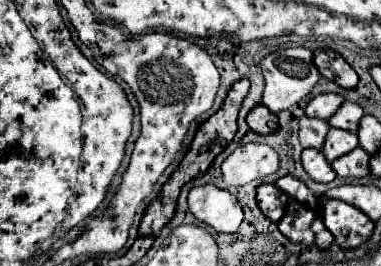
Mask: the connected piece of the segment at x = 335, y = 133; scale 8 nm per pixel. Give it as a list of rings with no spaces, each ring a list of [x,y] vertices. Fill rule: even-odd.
[[[331,128],[327,138],[325,138],[325,146],[323,146],[323,154],[329,162],[333,162],[335,158],[347,154],[349,150],[357,148],[359,146],[359,140],[357,140],[357,134],[349,134],[349,130],[337,130],[337,128]]]

